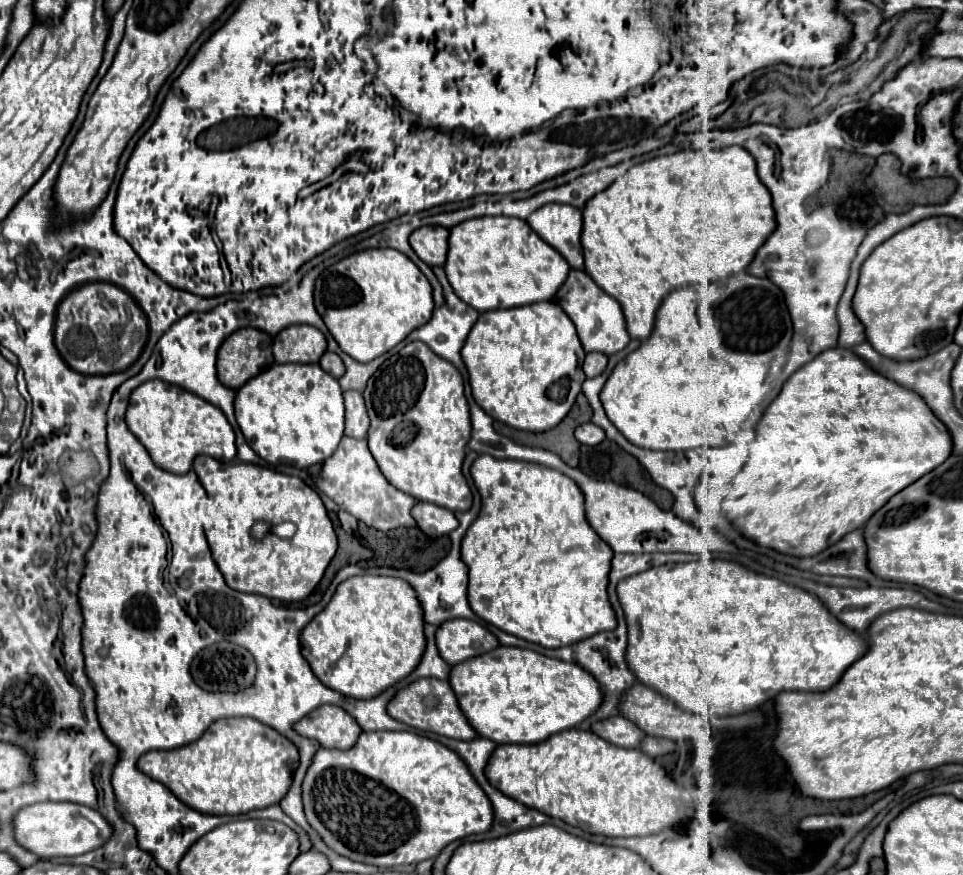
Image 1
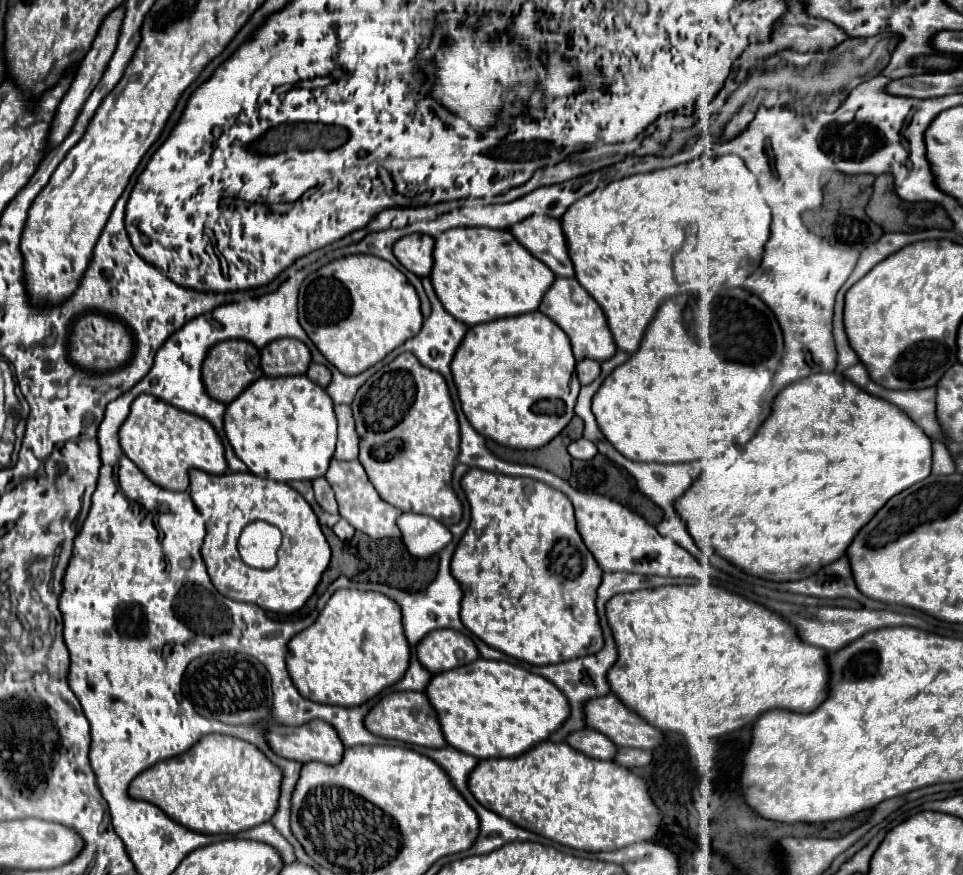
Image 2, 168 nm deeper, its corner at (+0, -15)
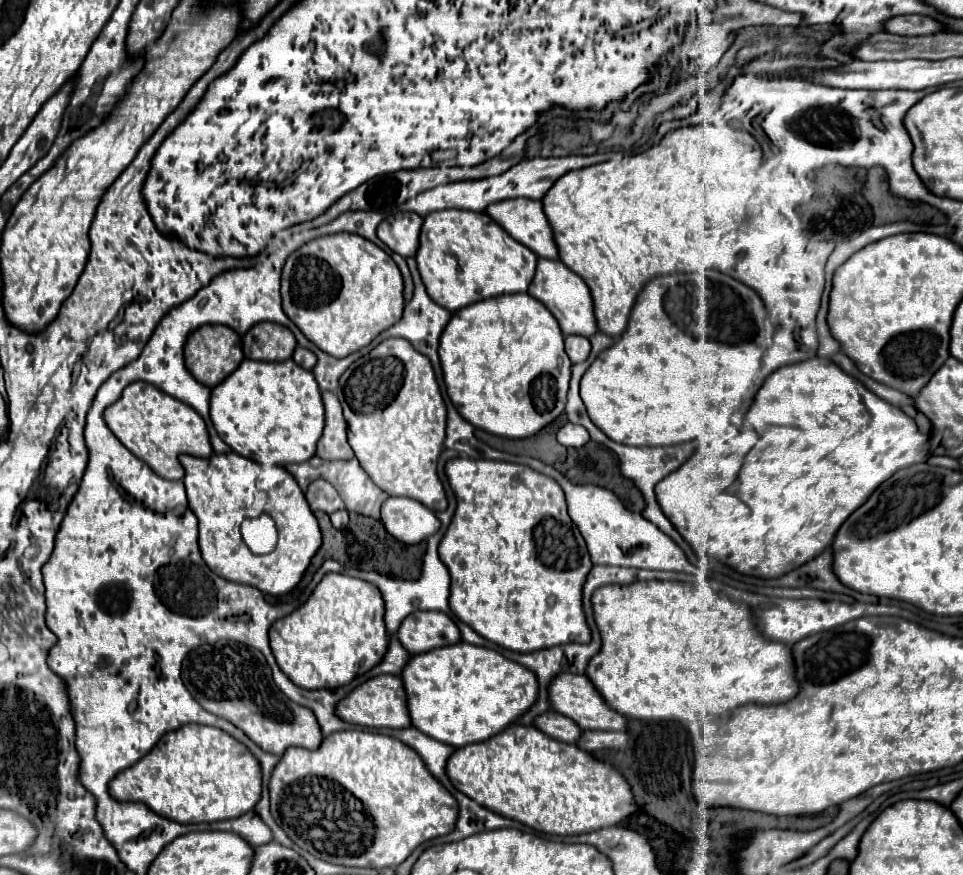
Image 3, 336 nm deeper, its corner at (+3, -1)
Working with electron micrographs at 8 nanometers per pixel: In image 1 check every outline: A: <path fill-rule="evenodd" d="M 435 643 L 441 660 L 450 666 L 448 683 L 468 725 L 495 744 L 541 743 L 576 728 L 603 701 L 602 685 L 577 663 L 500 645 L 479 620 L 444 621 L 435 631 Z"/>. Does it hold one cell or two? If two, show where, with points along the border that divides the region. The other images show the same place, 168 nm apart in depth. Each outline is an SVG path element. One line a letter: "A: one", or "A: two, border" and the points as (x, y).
A: two, border (499, 644), (486, 652), (476, 654), (450, 666)

